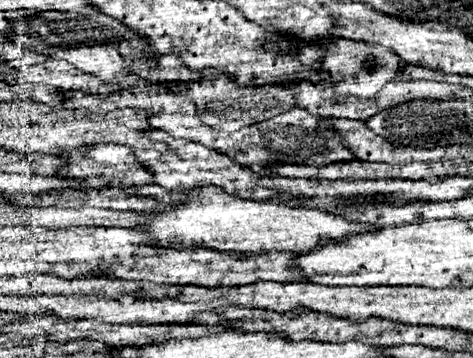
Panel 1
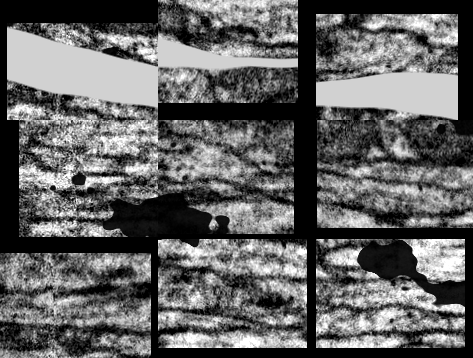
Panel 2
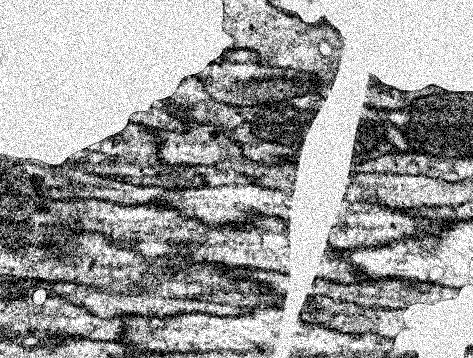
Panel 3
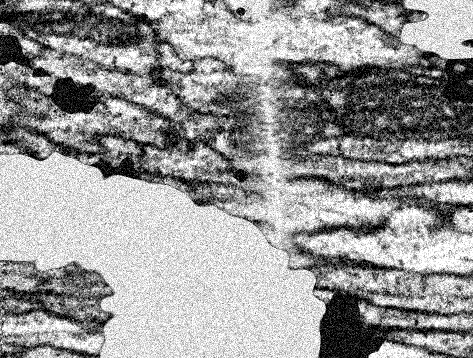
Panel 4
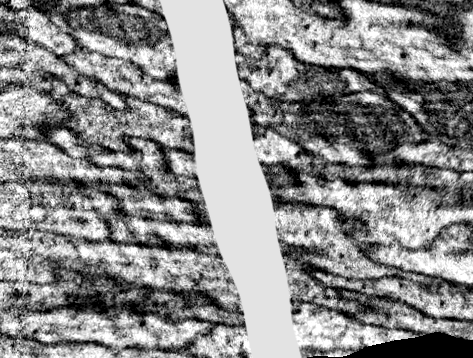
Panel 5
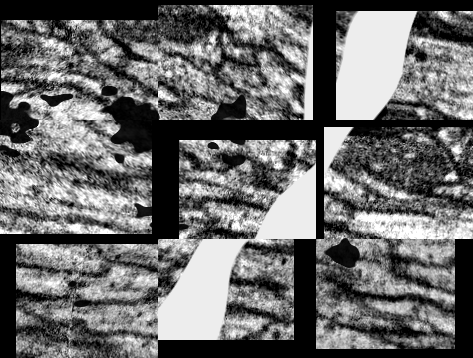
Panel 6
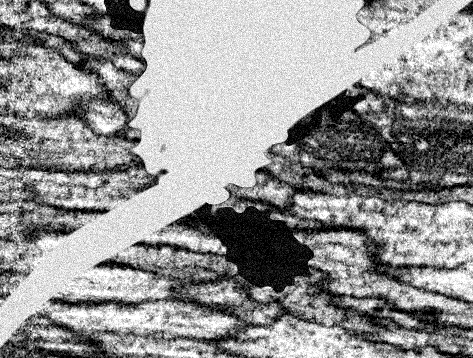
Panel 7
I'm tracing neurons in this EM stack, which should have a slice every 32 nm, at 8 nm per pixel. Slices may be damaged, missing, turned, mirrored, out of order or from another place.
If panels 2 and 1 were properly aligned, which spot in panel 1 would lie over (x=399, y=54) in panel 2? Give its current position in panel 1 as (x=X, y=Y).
(x=380, y=70)

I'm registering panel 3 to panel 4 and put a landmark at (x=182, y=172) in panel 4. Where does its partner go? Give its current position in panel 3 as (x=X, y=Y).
(x=202, y=160)

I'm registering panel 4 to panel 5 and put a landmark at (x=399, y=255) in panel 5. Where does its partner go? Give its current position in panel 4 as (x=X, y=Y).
(x=346, y=243)

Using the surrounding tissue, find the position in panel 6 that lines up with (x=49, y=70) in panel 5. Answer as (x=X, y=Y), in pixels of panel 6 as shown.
(x=88, y=73)

